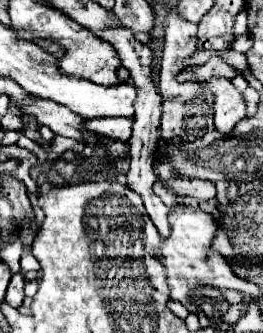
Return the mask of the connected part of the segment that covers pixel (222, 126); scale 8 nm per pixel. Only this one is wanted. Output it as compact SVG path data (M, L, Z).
M213 77L205 85L215 99L213 101L215 129L221 133L231 133L235 123L247 117L247 107L241 91L237 91L233 83L223 77Z

